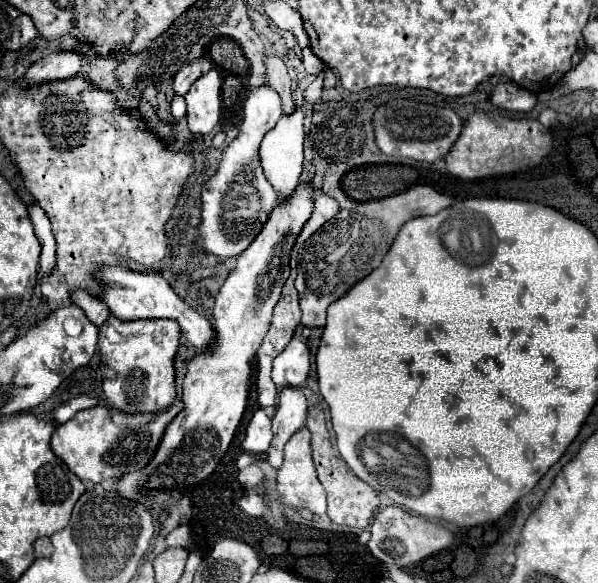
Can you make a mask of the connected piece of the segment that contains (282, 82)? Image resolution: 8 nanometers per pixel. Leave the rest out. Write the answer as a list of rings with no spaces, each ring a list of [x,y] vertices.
[[[265,55],[265,69],[267,69],[267,83],[281,95],[283,99],[283,113],[289,115],[295,111],[291,99],[291,81],[287,73],[287,65],[277,55]]]

